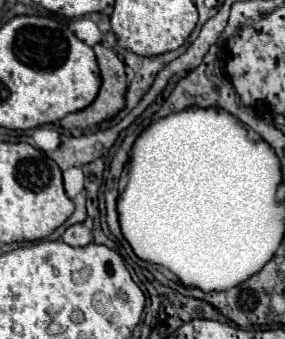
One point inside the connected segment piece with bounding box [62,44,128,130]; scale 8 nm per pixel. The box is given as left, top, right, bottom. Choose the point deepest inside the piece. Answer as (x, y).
(112, 98)

